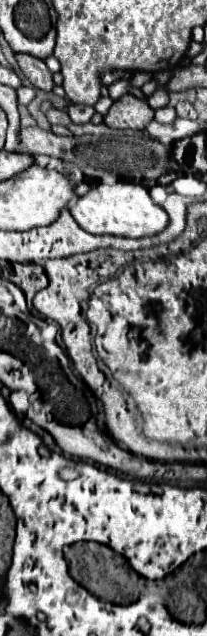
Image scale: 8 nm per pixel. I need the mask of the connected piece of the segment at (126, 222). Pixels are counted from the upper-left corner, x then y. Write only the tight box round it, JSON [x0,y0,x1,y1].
[70,181,168,239]

